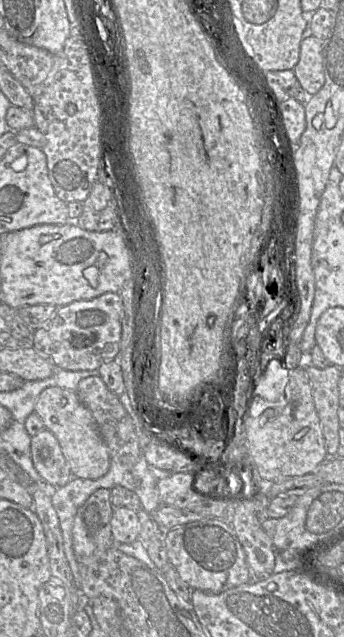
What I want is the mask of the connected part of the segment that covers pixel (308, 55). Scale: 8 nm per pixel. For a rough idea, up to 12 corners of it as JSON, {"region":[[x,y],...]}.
{"region":[[303,38],[293,68],[311,95],[325,83],[322,42]]}

